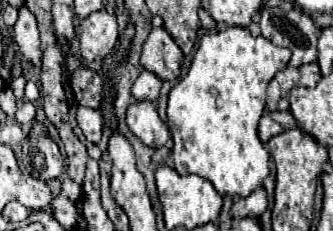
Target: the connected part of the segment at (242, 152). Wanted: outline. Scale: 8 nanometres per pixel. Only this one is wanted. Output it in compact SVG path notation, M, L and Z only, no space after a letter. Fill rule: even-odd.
M227 27L201 37L189 73L171 89L167 103L167 125L173 135L173 163L179 175L195 173L215 187L219 195L247 197L269 175L269 151L257 137L257 123L265 109L265 89L277 71L283 71L291 51L273 45L265 37L253 37L247 27Z

